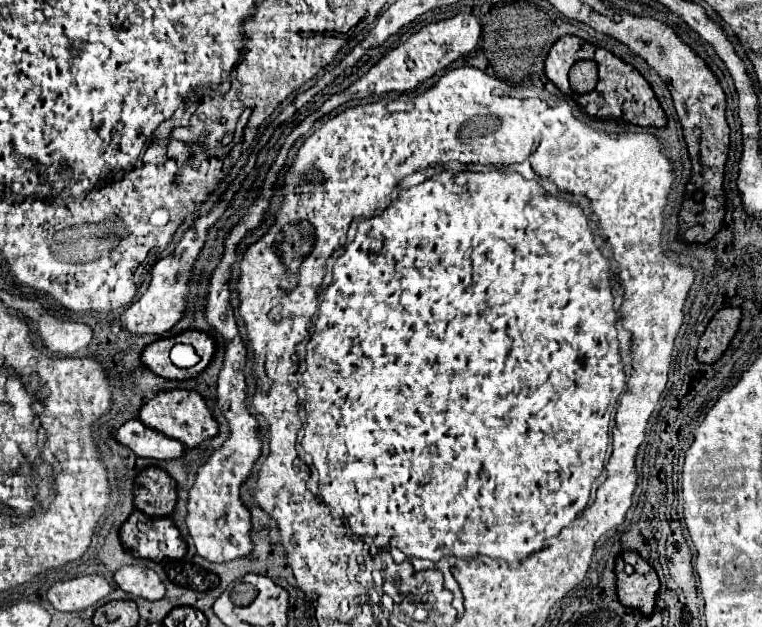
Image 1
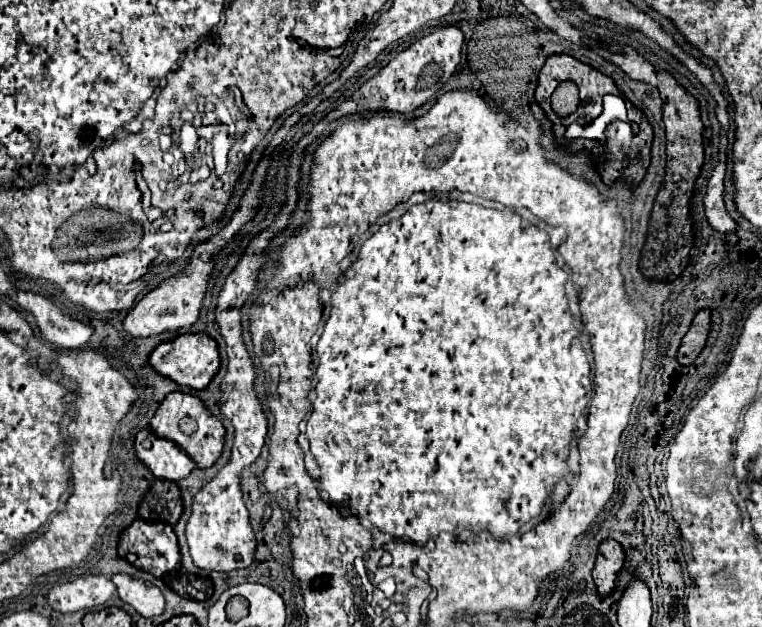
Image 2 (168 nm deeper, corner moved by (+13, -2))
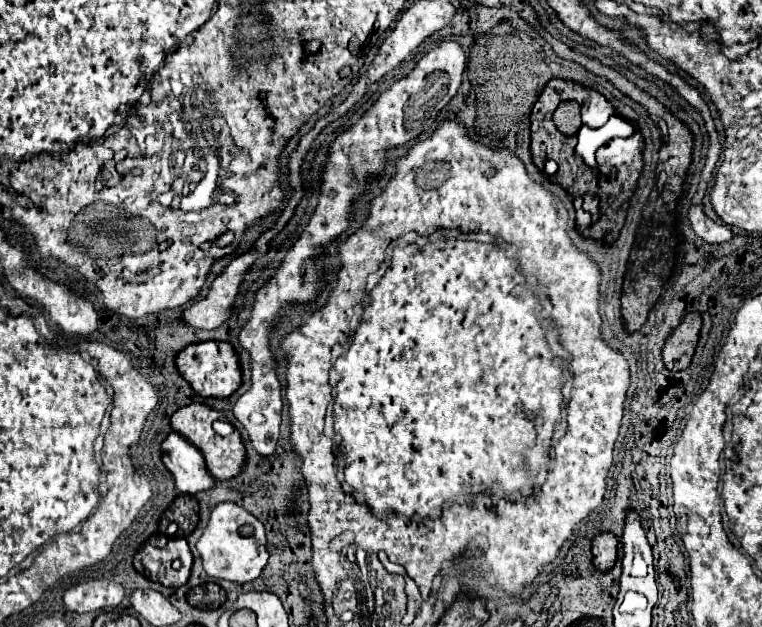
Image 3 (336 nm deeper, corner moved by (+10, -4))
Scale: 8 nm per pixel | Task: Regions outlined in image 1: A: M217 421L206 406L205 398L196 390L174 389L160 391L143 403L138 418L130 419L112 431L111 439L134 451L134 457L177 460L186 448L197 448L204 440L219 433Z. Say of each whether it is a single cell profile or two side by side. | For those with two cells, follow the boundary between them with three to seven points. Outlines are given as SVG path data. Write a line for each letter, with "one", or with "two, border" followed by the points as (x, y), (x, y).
A: two, border (137, 418), (148, 426), (176, 438), (186, 447)

